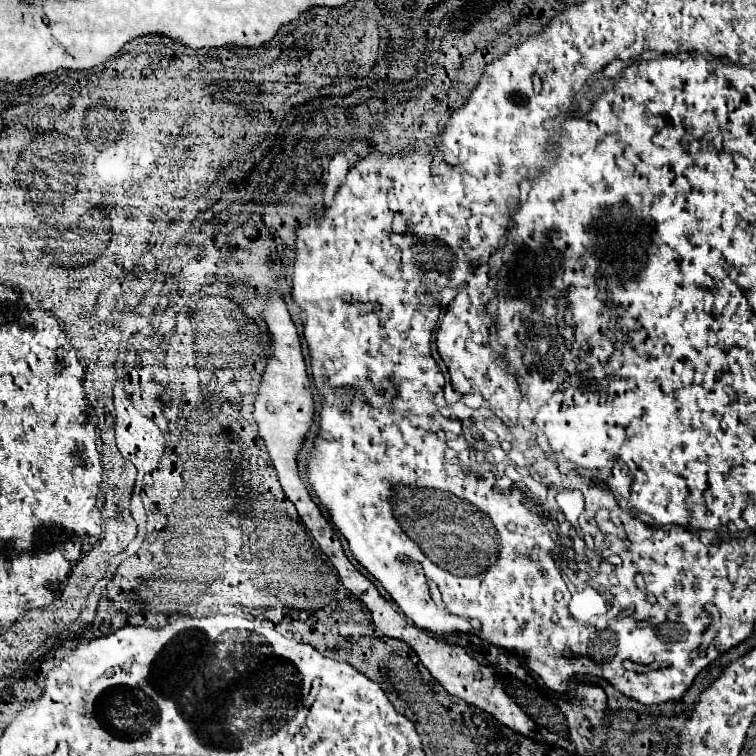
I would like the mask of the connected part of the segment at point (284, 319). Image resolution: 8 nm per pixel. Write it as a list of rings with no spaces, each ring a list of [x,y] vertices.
[[[278,291],[268,293],[266,309],[264,309],[264,323],[272,335],[274,341],[274,353],[268,359],[268,365],[262,375],[262,383],[254,401],[254,419],[258,423],[258,433],[270,453],[270,459],[274,463],[274,469],[278,471],[278,481],[286,493],[286,497],[296,505],[298,515],[306,523],[310,531],[314,531],[316,525],[314,517],[318,515],[316,503],[310,499],[298,469],[296,469],[296,453],[300,449],[300,441],[304,439],[308,427],[312,425],[312,413],[314,413],[314,399],[310,391],[310,379],[306,375],[306,363],[300,349],[300,337],[296,333],[296,327],[290,319],[290,313],[286,309],[286,303]]]

